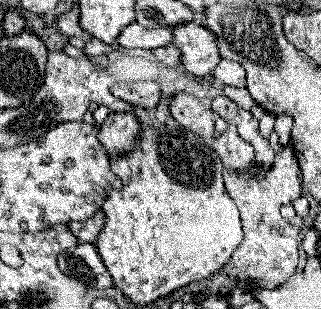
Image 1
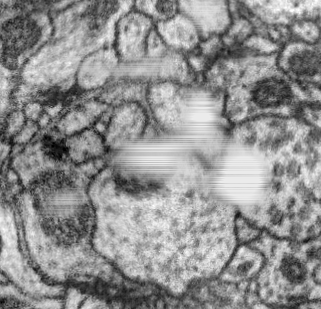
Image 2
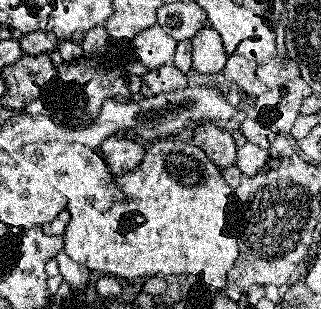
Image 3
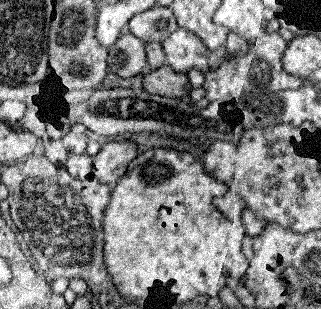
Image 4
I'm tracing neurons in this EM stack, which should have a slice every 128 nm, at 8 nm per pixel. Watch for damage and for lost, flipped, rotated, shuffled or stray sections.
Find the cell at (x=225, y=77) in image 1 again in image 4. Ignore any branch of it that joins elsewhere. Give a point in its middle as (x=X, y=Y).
(x=75, y=61)

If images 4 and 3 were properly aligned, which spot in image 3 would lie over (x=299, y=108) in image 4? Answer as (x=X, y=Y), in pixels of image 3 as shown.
(x=37, y=133)

